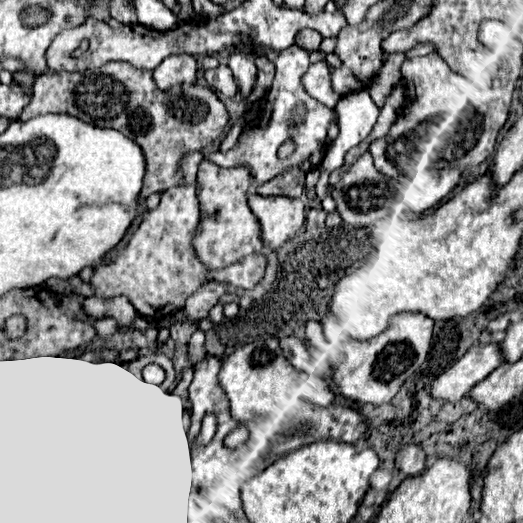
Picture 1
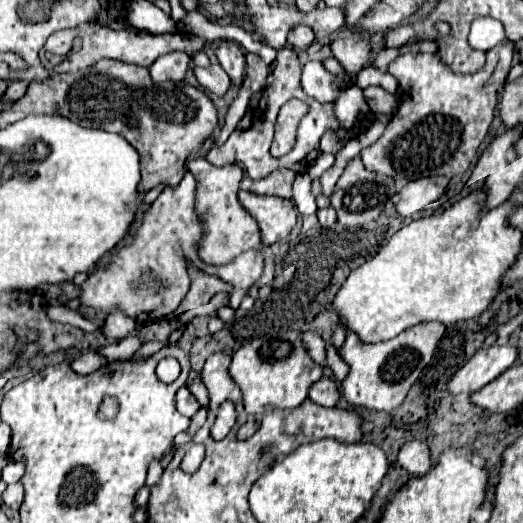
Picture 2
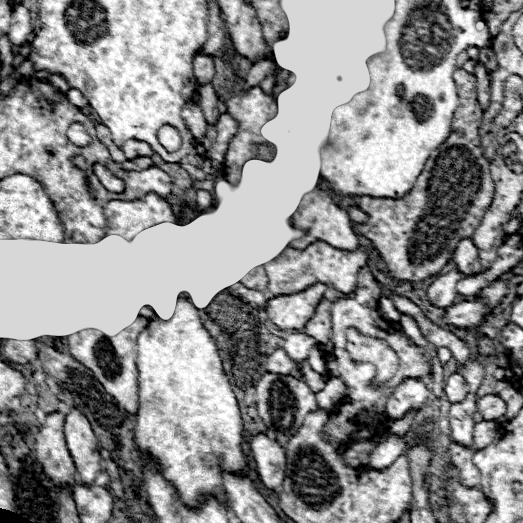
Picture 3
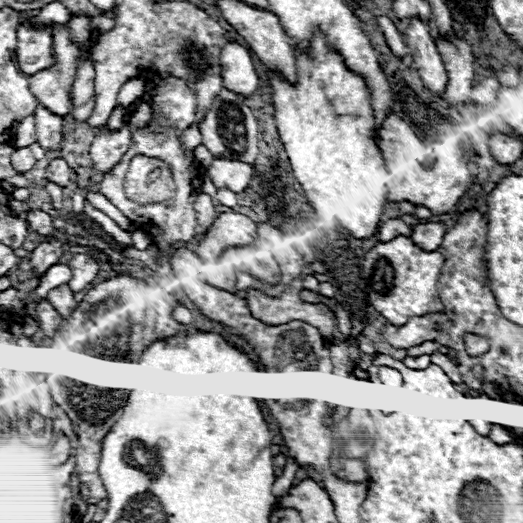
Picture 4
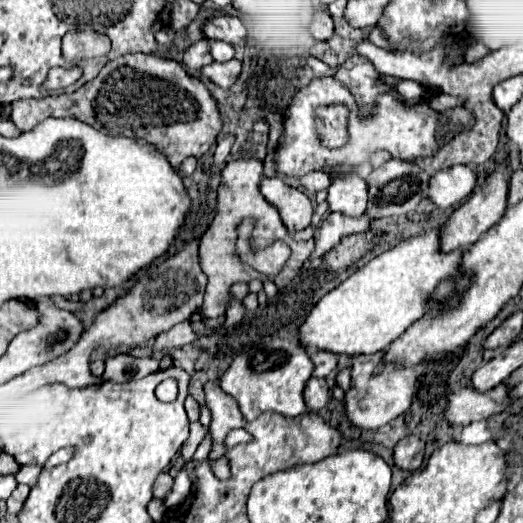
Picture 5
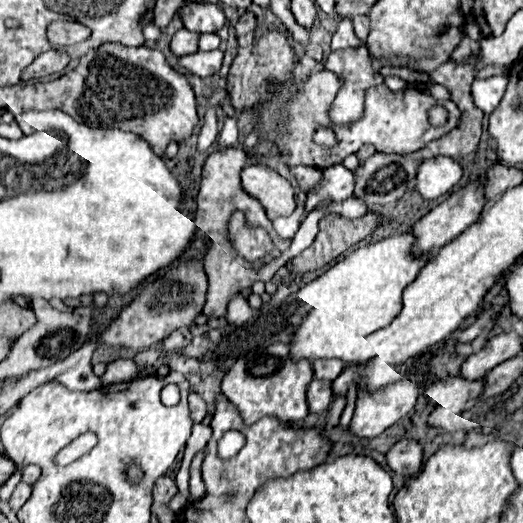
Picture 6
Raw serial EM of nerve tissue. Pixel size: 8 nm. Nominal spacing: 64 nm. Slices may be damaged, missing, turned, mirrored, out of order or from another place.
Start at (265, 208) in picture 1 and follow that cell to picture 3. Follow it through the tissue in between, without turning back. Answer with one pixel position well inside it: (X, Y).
(293, 311)

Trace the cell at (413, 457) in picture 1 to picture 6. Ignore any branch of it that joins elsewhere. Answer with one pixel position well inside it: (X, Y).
(406, 459)

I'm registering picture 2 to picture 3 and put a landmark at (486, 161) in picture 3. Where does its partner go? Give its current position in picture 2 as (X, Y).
(75, 73)

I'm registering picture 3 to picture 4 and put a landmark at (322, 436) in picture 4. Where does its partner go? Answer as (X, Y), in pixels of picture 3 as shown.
(232, 110)

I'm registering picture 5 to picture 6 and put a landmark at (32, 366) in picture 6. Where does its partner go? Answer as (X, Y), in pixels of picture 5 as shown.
(31, 364)

